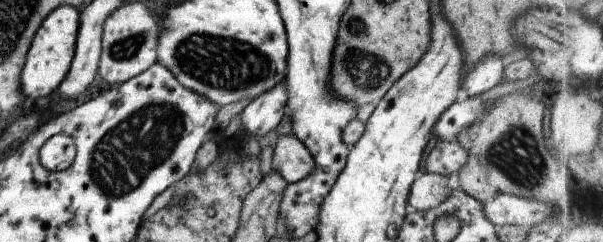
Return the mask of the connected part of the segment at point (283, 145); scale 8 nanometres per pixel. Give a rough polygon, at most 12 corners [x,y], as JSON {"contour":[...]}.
{"contour":[[280,134],[271,166],[288,183],[315,170],[309,148]]}

